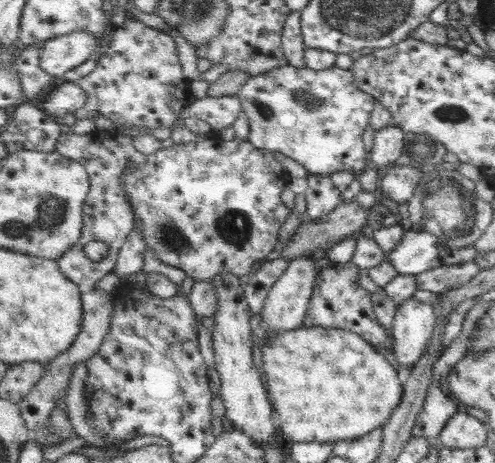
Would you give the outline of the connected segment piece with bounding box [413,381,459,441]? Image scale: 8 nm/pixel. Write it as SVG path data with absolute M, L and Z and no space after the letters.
M434 381L430 384L424 411L419 415L413 434L437 441L447 421L459 413L458 402L445 396L445 392Z

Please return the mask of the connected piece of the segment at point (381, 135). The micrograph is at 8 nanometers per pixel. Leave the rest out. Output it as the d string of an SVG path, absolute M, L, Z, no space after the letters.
M389 126L376 132L371 148L371 160L375 166L383 168L389 166L403 154L405 148L406 134L397 128L397 126Z

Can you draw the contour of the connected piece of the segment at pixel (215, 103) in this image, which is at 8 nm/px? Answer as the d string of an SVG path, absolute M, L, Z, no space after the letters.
M206 95L184 107L181 118L194 118L208 123L216 134L231 128L243 107L237 95L214 97Z

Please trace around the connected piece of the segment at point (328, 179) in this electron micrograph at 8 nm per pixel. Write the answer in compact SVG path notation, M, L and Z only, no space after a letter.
M313 175L307 178L308 188L305 199L307 202L306 219L313 222L322 221L331 215L337 206L343 203L342 192L336 187L331 175Z

